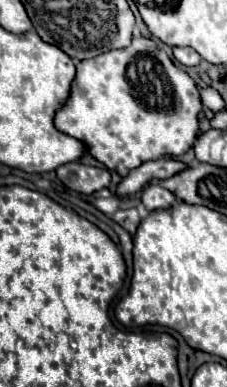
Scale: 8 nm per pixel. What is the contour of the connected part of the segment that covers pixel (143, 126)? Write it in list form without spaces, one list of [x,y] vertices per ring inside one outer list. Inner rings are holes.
[[[135,31],[133,43],[125,49],[113,49],[95,59],[85,59],[77,65],[77,77],[71,87],[71,97],[57,111],[55,125],[59,131],[83,141],[97,161],[101,161],[109,171],[125,177],[131,169],[139,167],[151,159],[163,159],[167,155],[181,157],[187,153],[199,133],[199,111],[201,97],[195,81],[181,69],[173,65],[165,51],[157,47],[155,41],[141,37]]]

